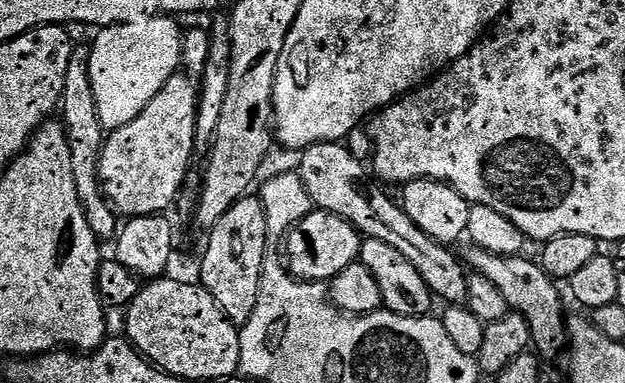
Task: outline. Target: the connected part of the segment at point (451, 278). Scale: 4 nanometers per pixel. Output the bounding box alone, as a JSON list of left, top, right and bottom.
[297,141,468,307]

